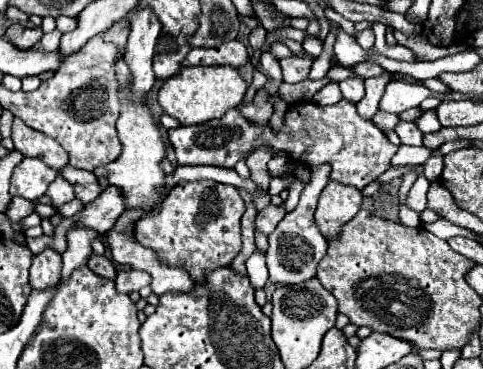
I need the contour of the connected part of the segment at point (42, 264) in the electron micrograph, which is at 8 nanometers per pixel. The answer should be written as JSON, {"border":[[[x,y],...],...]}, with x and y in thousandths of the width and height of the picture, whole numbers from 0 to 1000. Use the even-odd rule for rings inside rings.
{"border":[[[93,672],[85,688],[68,694],[64,715],[64,775],[77,786],[114,775],[126,748],[126,688]]]}

